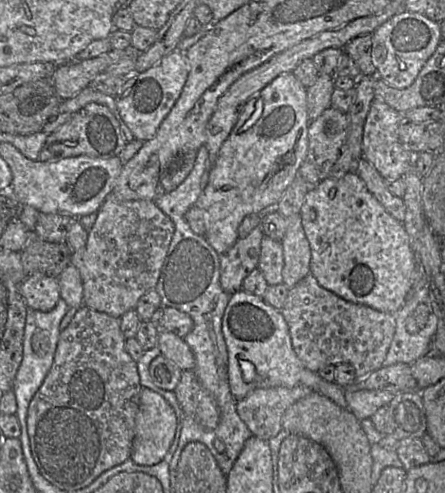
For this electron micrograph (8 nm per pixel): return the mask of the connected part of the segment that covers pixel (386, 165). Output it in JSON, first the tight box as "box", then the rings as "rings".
{"box":[362,99,415,182],"rings":[[[374,99],[365,120],[362,140],[362,157],[366,159],[387,181],[391,182],[414,168],[415,155],[402,145],[398,137],[398,129],[404,122],[404,115],[387,104]]]}

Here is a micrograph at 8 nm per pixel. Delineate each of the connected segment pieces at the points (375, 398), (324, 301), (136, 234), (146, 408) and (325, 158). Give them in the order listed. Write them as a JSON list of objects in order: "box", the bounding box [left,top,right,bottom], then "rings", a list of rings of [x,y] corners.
[{"box":[345,388,395,421],"rings":[[[345,388],[348,409],[359,421],[370,418],[380,407],[389,405],[395,394],[383,390],[349,390]]]},{"box":[280,273,396,379],"rings":[[[311,273],[289,288],[280,312],[288,325],[292,347],[308,369],[318,372],[330,364],[350,363],[357,379],[383,366],[396,330],[395,314],[347,301],[320,286]]]},{"box":[71,193,173,318],"rings":[[[110,193],[97,211],[97,220],[88,233],[85,247],[71,257],[71,264],[79,270],[83,283],[83,306],[115,318],[135,309],[139,299],[156,287],[173,232],[172,221],[153,201],[126,201]]]},{"box":[130,387,176,466],"rings":[[[142,387],[130,459],[144,466],[161,462],[173,443],[176,428],[171,405],[160,394]]]},{"box":[298,107,348,187],"rings":[[[333,107],[327,108],[318,118],[310,121],[308,127],[308,152],[301,167],[298,169],[300,176],[310,187],[330,176],[331,169],[340,155],[340,150],[348,134],[348,117]]]}]

